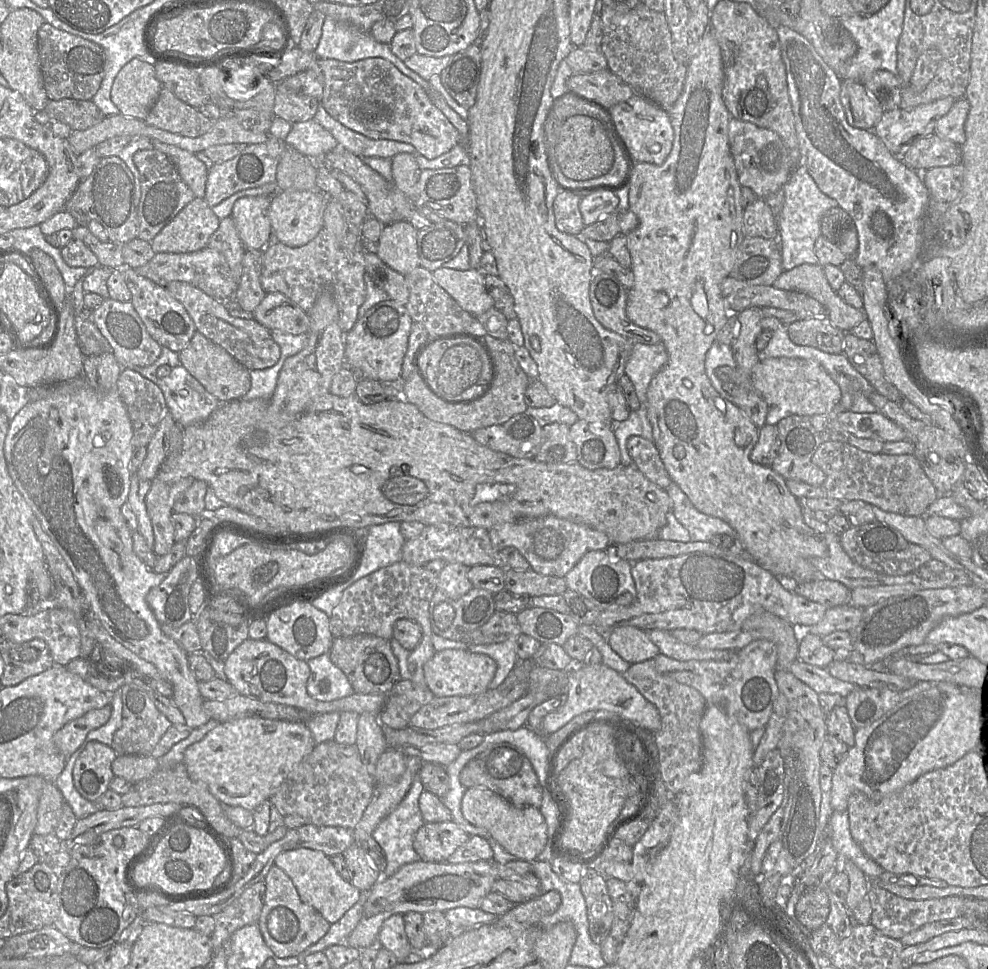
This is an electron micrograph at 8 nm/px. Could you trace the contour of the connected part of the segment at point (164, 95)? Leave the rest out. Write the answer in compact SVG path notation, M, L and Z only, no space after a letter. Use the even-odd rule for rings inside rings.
M163 86L144 122L150 126L190 138L207 133L214 123L198 109L184 103Z

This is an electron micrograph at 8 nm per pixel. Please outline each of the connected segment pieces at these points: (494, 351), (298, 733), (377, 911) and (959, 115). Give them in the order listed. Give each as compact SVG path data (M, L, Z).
M488 334L483 337L493 359L493 379L488 390L480 398L462 403L450 403L441 399L429 388L418 366L411 378L404 382L401 397L415 405L431 421L450 425L469 434L477 429L503 424L514 415L525 412L528 406L525 404L524 394L531 380L515 358L515 347L508 339L501 340Z
M247 717L218 724L184 752L189 777L203 782L223 805L254 811L315 747L305 722Z
M419 859L416 862L406 864L406 865L402 866L393 876L391 876L387 879L381 879L379 882L377 882L377 884L375 884L372 887L371 894L364 904L362 917L360 919L359 923L348 936L346 944L340 944L340 945L347 945L349 947L356 948L358 950L363 950L363 949L377 945L379 931L380 931L380 928L381 928L383 922L394 914L404 915L408 912L418 912L418 913L423 914L423 913L429 912L429 911L440 911L440 912L444 913L450 909L454 909L457 907L479 908L482 900L492 891L492 886L496 880L497 880L497 873L496 873L495 867L494 867L494 860L493 861L478 861L478 862L454 864L454 863L449 863L449 862L439 862L439 863L424 862Z
M965 97L956 100L950 111L937 121L935 134L962 146L966 141L965 122L969 110L970 104Z

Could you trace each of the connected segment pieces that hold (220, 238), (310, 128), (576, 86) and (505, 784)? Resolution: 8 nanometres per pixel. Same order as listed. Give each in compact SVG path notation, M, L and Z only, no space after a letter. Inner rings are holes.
M231 216L220 220L219 227L210 237L207 247L216 249L224 255L233 278L239 284L246 249L240 240Z
M314 119L293 123L285 142L309 158L316 169L326 167L323 166L326 154L338 145L333 135Z
M609 69L573 74L566 85L569 90L566 94L596 102L607 110L635 95L632 88Z
M507 742L493 743L471 759L461 770L459 780L465 788L487 788L518 808L539 808L542 803L543 788L530 761L518 747Z

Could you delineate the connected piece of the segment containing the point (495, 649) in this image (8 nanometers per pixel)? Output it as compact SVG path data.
M510 637L509 639L496 644L466 644L469 651L488 655L496 663L496 673L490 681L488 689L498 687L518 661L516 639L517 637Z

